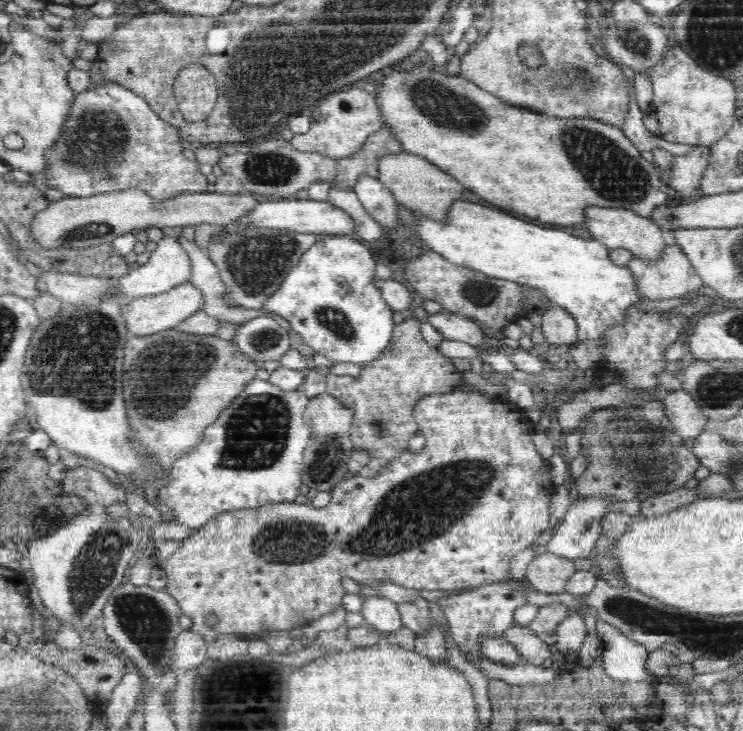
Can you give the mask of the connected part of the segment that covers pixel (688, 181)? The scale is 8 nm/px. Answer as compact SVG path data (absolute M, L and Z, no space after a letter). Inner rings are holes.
M696 145L696 148L685 156L673 158L672 169L669 173L669 186L677 190L684 201L702 196L696 187L707 170L710 148Z

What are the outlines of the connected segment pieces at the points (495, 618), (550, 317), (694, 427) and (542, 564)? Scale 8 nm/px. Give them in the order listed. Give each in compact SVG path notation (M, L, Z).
M510 579L504 582L490 583L478 588L449 592L449 596L438 598L437 605L444 612L451 636L458 649L466 653L470 660L484 656L481 645L490 638L500 638L507 629L516 625L514 612L527 603L524 591L518 582Z
M557 305L544 312L541 330L553 350L565 349L577 341L578 325L574 318Z
M679 389L664 393L662 401L672 430L681 438L696 438L704 432L709 418L700 410L698 403L688 391Z
M545 552L530 562L525 578L536 591L545 594L561 594L576 572L574 561L554 557L552 553Z

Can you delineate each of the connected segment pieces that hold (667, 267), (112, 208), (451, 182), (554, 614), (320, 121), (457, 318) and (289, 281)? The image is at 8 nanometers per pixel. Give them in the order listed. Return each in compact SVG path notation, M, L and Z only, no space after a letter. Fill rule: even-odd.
M671 240L663 247L662 254L658 259L649 260L634 257L627 266L636 276L641 298L644 298L647 305L653 305L663 298L676 298L686 294L686 291L697 291L700 286L704 285L681 246Z
M127 188L120 192L94 194L82 198L62 197L41 212L32 220L31 233L34 240L46 250L60 248L81 249L98 244L112 242L116 237L134 229L146 230L148 227L186 227L201 224L234 226L241 219L254 211L258 202L257 195L242 192L233 195L206 192L202 194L178 194L170 200L154 200L144 190Z
M407 153L392 154L380 158L378 174L379 181L392 191L397 202L409 209L414 216L425 217L429 221L435 221L442 225L449 224L453 202L461 200L465 188L461 182L425 158Z
M552 602L539 608L538 616L530 622L529 628L534 634L537 634L546 644L555 645L556 631L560 622L563 622L568 616L568 606L559 602Z
M357 86L346 91L329 94L310 114L311 125L308 132L294 135L289 140L290 147L308 153L317 153L330 158L342 159L353 157L363 150L368 139L384 128L378 106L375 105L374 93L368 93Z
M450 311L430 314L428 322L434 326L444 339L458 340L480 347L484 342L484 331L476 321Z
M327 235L302 253L296 266L283 278L282 284L264 303L264 310L290 322L292 330L302 337L316 354L334 362L366 364L376 360L393 337L394 314L376 285L376 262L372 252L359 241L349 236Z

